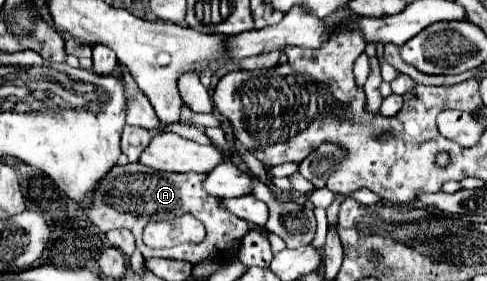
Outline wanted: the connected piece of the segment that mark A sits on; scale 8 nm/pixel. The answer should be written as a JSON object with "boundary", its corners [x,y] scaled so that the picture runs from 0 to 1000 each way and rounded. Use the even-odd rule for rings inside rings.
{"boundary":[[[263,580],[255,594],[238,587],[201,658],[197,687],[185,694],[185,722],[193,737],[181,744],[181,779],[205,808],[205,822],[222,829],[242,808],[259,808],[279,843],[279,879],[296,907],[296,922],[308,915],[345,915],[345,922],[374,922],[394,943],[419,929],[419,922],[460,922],[460,893],[476,879],[480,858],[493,858],[513,822],[513,801],[497,786],[493,772],[476,765],[472,751],[460,751],[452,737],[452,708],[439,694],[427,694],[415,673],[419,623],[415,616],[341,616],[320,609],[312,594],[296,594],[292,580]],[[374,758],[394,758],[415,801],[423,808],[423,843],[411,872],[378,865],[353,886],[308,886],[292,858],[292,822],[304,786],[333,786],[333,779],[357,779]]]}

